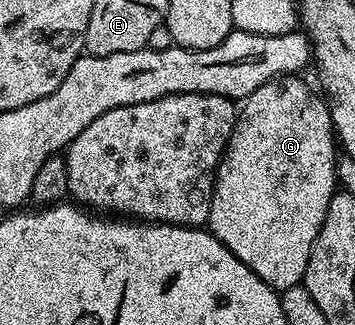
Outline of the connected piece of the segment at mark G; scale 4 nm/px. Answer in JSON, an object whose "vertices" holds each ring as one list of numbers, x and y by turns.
{"vertices":[[297,74,277,76,245,97,213,186,211,214,207,225,243,266,247,266,267,286,284,290,302,283,311,258,315,238,325,221,329,203,338,191,339,141,333,131,329,106]]}

